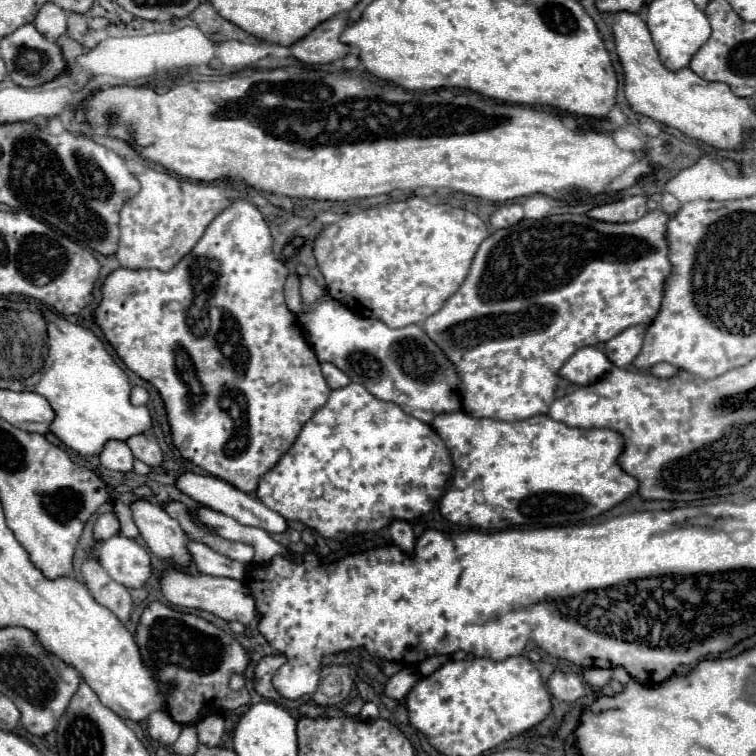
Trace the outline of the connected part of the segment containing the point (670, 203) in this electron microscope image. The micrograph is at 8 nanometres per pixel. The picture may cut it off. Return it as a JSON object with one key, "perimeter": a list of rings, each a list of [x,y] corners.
{"perimeter":[[[671,194],[661,196],[661,210],[665,214],[675,214],[679,208],[681,208],[681,202],[675,196],[671,196]]]}

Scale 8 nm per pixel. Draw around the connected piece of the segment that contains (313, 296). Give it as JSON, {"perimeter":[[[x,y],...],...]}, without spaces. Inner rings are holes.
{"perimeter":[[[301,276],[299,278],[301,282],[301,298],[305,304],[315,304],[319,298],[323,298],[323,288],[315,282],[315,278],[311,276]]]}

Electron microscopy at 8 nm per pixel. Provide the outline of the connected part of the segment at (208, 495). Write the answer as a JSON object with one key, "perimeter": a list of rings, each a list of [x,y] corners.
{"perimeter":[[[187,472],[187,474],[181,474],[177,478],[177,488],[181,492],[185,492],[187,496],[191,496],[193,500],[201,502],[203,506],[215,510],[215,512],[221,512],[225,516],[231,516],[233,520],[237,520],[239,524],[245,524],[245,526],[255,526],[255,528],[261,528],[269,534],[283,534],[287,532],[287,520],[283,516],[279,516],[275,510],[267,508],[261,500],[257,500],[255,496],[247,494],[247,492],[241,492],[237,490],[235,486],[231,486],[229,482],[225,480],[219,480],[219,478],[213,478],[213,476],[201,476],[201,474],[193,474],[193,472]]]}

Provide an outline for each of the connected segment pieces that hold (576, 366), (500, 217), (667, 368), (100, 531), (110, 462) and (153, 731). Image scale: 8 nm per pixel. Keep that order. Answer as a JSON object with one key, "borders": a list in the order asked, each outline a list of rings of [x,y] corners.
{"borders":[[[[587,346],[587,348],[581,348],[577,350],[569,360],[567,364],[561,368],[561,376],[575,382],[575,384],[581,384],[581,386],[587,386],[587,384],[593,384],[595,380],[603,378],[609,370],[613,368],[611,360],[605,356],[603,350],[599,348],[593,348],[593,346]]],[[[513,202],[513,204],[505,204],[501,208],[497,208],[493,214],[491,214],[491,226],[493,228],[509,228],[511,224],[517,224],[519,220],[525,218],[525,212],[523,212],[523,206]]],[[[657,364],[657,366],[653,366],[651,368],[651,374],[653,376],[659,376],[659,378],[671,378],[671,376],[675,376],[679,370],[673,366],[673,364]]],[[[101,514],[99,520],[95,522],[93,528],[93,538],[95,538],[95,546],[99,546],[101,542],[105,542],[111,536],[119,534],[119,520],[115,514]]],[[[107,442],[101,456],[99,456],[101,464],[107,470],[115,470],[115,472],[131,472],[133,470],[133,452],[127,448],[125,442]]],[[[153,712],[147,720],[149,734],[153,740],[161,740],[161,744],[173,744],[181,732],[181,726],[171,720],[165,712]]]]}

